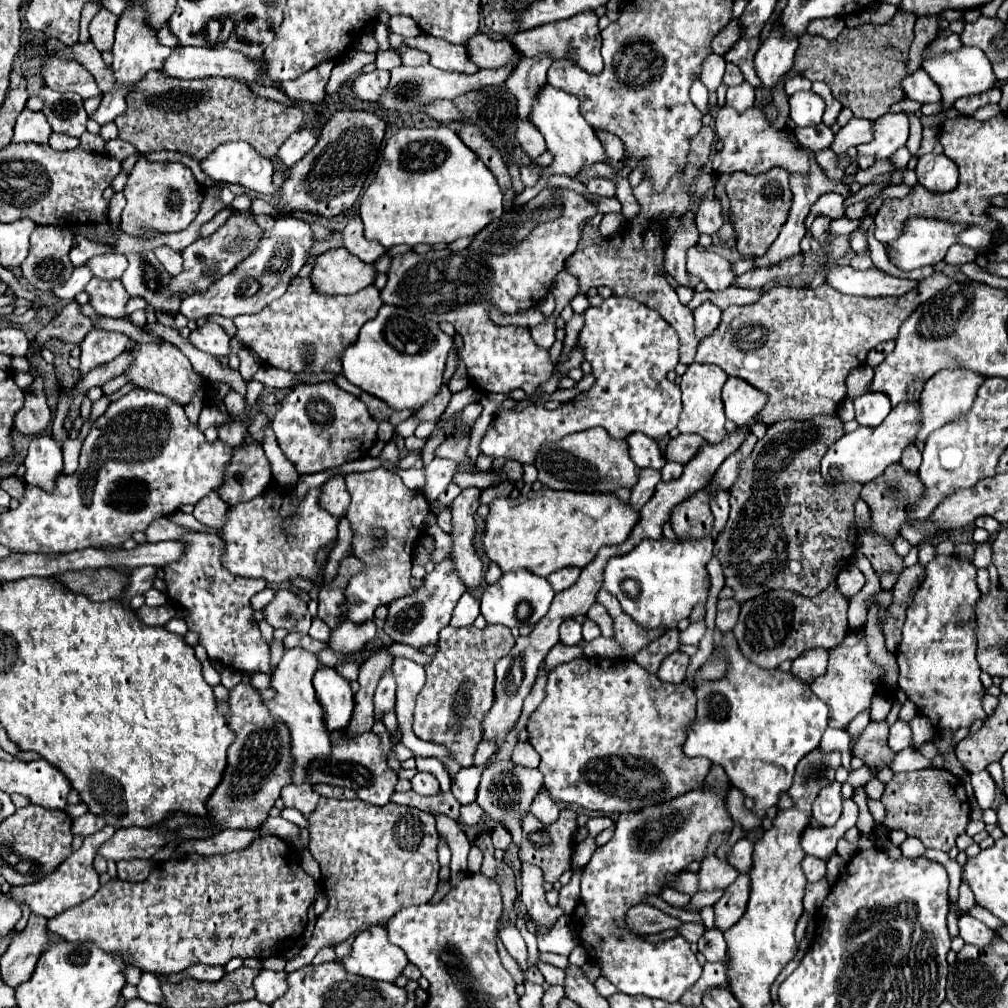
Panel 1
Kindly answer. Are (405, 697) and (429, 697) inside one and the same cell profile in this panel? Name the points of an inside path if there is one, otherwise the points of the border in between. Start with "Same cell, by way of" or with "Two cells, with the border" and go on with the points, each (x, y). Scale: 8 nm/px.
Two cells, with the border (424, 667), (426, 675), (425, 684), (422, 691), (418, 694), (413, 715), (414, 734), (422, 740), (443, 744), (448, 749)

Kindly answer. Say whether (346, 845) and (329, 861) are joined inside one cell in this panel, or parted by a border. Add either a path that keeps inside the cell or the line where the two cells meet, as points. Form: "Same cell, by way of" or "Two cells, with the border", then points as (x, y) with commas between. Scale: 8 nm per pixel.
Same cell, by way of (339, 854)

